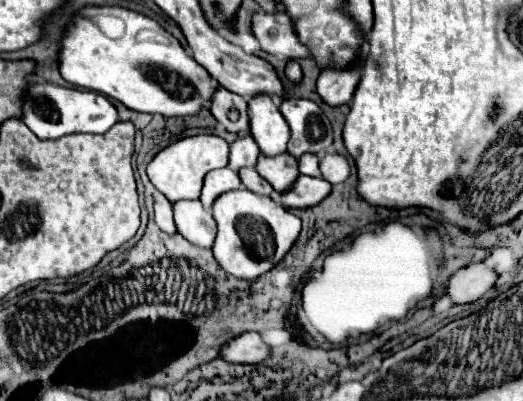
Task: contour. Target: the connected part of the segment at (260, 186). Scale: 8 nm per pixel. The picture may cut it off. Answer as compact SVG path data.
M241 168L239 170L239 178L243 182L243 186L255 194L261 194L261 196L271 196L275 190L271 188L271 184L267 180L263 180L255 168Z

